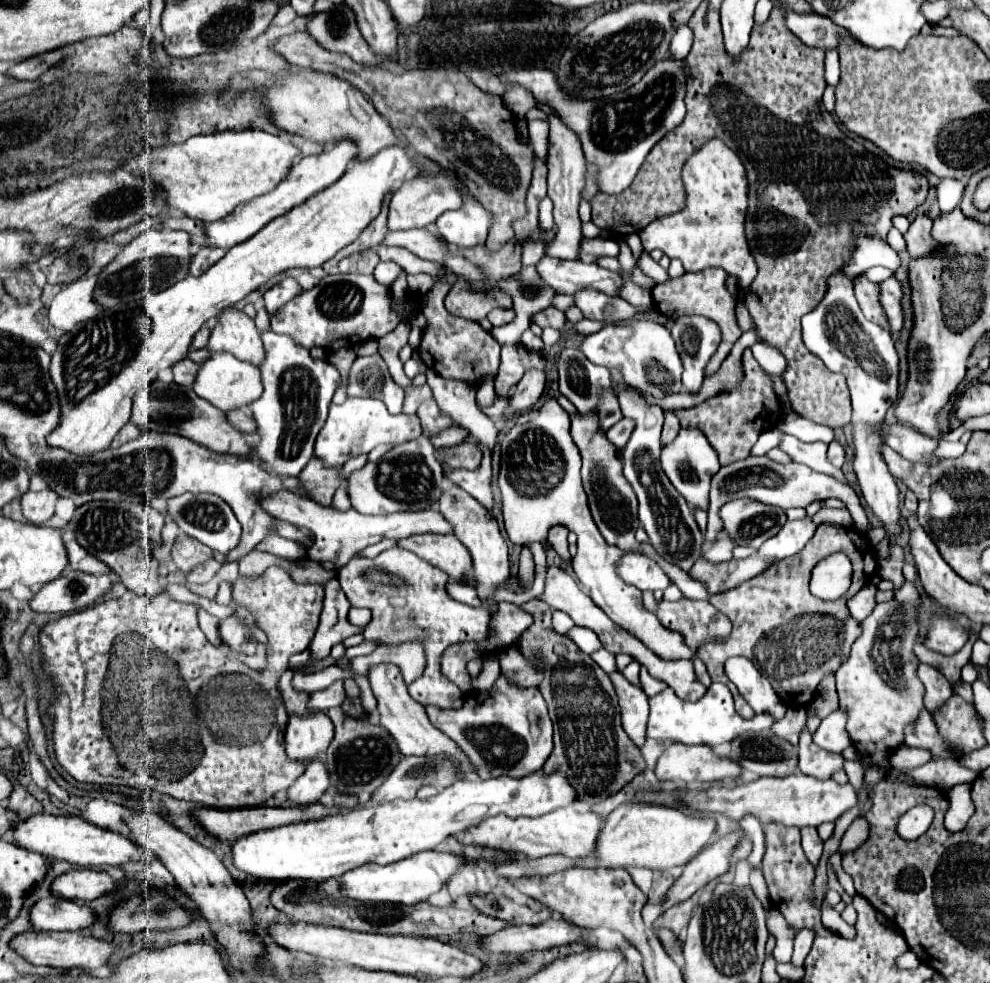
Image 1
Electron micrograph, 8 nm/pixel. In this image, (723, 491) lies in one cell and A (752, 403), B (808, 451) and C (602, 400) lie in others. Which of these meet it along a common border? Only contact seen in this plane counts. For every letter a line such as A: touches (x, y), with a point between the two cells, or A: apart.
A: touches (735, 460)
B: touches (821, 472)
C: apart

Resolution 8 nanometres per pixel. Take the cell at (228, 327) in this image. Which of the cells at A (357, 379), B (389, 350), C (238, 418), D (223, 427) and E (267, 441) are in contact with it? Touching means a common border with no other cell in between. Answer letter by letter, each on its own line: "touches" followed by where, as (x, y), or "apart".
A: apart
B: apart
C: apart
D: apart
E: touches (263, 348)

